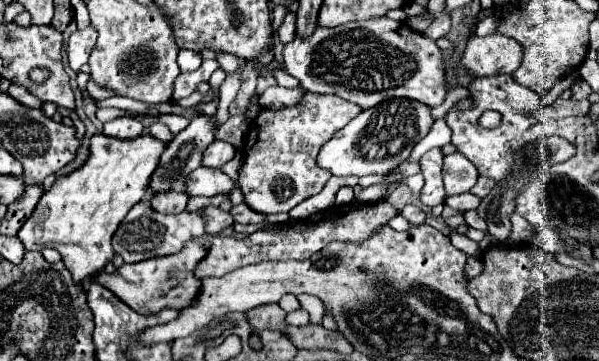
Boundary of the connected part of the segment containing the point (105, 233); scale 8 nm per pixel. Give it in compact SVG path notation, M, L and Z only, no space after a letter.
M101 132L93 134L91 144L89 144L89 158L85 160L85 164L81 168L73 170L71 174L55 180L55 184L47 190L47 196L43 196L39 200L35 212L19 230L17 236L23 242L25 250L41 250L43 246L61 250L65 266L73 272L73 280L79 280L79 282L83 282L83 280L91 278L95 272L103 270L105 264L115 254L111 248L111 236L115 234L117 226L127 216L127 212L137 202L143 200L143 196L149 188L151 174L159 166L161 154L165 152L167 146L169 146L169 142L163 142L163 140L155 138L153 134L141 134L141 136L131 138L131 140L105 136Z

